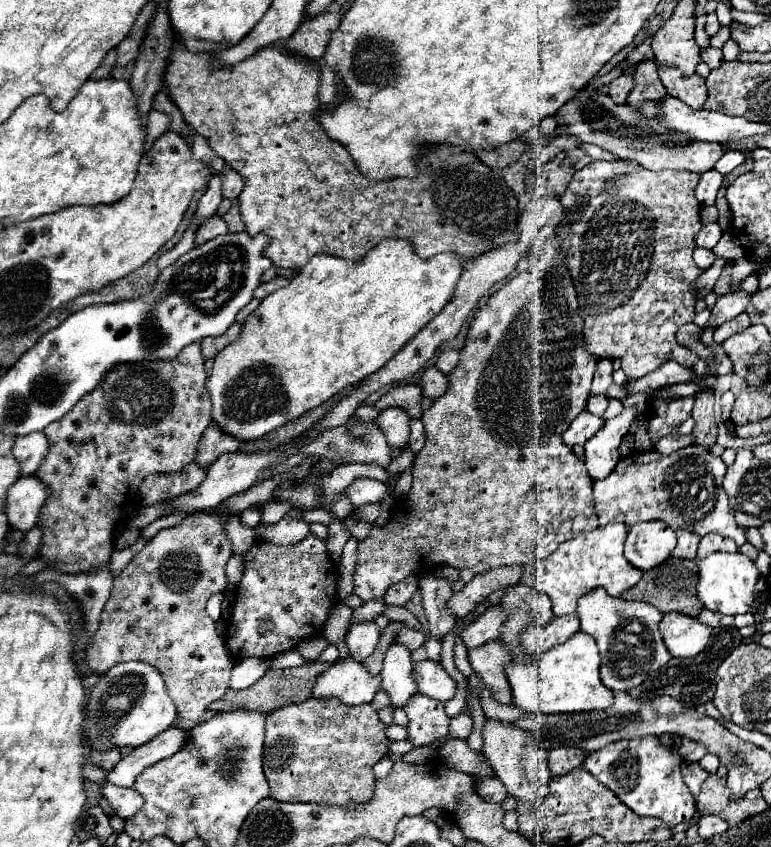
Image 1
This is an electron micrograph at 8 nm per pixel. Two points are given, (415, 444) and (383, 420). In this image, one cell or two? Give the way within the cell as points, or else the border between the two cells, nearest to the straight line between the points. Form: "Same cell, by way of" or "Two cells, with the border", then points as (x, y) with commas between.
Two cells, with the border (406, 446), (410, 437), (409, 423), (411, 419)

